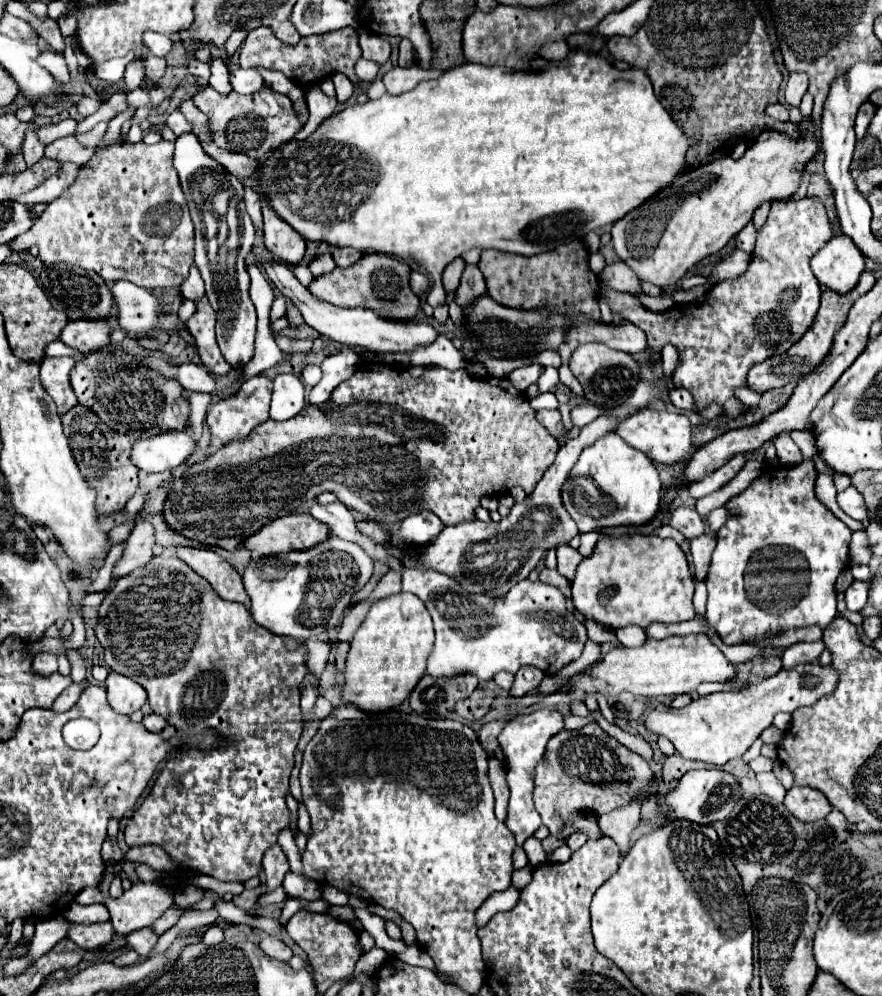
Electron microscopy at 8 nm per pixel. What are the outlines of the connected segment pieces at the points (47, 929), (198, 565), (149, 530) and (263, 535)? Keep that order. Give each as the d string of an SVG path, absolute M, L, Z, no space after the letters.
M52 917L52 919L36 921L36 935L32 937L24 957L12 957L10 959L10 975L18 975L18 973L26 971L36 959L40 959L60 939L64 939L66 931L68 931L68 921L64 917Z
M179 546L176 555L190 565L198 575L202 575L222 599L240 601L250 609L250 599L248 593L244 591L240 573L218 553L214 553L212 549Z
M142 515L136 521L136 527L132 529L132 533L130 533L130 537L126 541L124 555L118 561L118 565L114 567L112 577L124 577L134 569L144 567L154 557L154 545L156 545L154 527L148 521L148 517Z
M294 513L260 527L250 539L244 539L244 549L258 551L260 555L278 555L284 551L308 549L328 539L328 527L312 515Z

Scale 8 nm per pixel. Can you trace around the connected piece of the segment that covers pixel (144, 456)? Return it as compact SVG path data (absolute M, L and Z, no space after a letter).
M192 423L184 429L162 431L158 435L138 439L132 449L132 463L146 473L172 471L198 451Z

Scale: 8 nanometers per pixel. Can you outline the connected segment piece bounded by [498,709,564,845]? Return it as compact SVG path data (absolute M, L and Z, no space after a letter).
M538 709L534 713L516 717L498 735L498 743L500 743L500 749L504 753L506 781L508 781L508 787L510 787L510 803L508 803L506 825L516 835L518 845L522 845L542 825L540 815L534 809L534 799L532 799L534 777L532 775L534 775L536 765L544 757L544 749L546 749L548 739L562 729L564 729L564 715L558 709Z

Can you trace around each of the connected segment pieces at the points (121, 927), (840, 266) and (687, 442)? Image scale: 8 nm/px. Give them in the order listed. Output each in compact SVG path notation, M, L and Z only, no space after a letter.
M136 883L132 889L124 891L122 897L118 897L118 899L105 897L97 887L87 887L76 896L75 901L81 905L100 903L108 907L110 921L114 925L116 937L114 937L114 941L110 945L106 945L106 949L116 949L120 945L126 945L124 935L128 935L130 931L150 927L174 903L174 897L172 897L172 891L168 891L166 887L160 887L160 885L154 885L154 883Z
M834 235L814 257L812 271L816 279L836 293L850 291L864 271L860 249L846 235Z
M642 409L636 415L632 415L630 419L626 419L624 423L620 423L616 431L626 443L640 449L656 463L668 463L668 465L674 465L680 461L688 463L692 459L692 455L698 451L698 447L692 443L690 419L682 413L670 413L666 409L660 409L660 411Z

